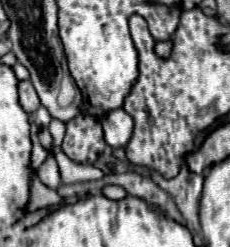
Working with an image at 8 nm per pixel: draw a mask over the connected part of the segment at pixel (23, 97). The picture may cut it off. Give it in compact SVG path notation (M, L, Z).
M30 80L20 81L18 93L20 93L20 105L24 107L26 113L34 113L39 108L40 100Z

